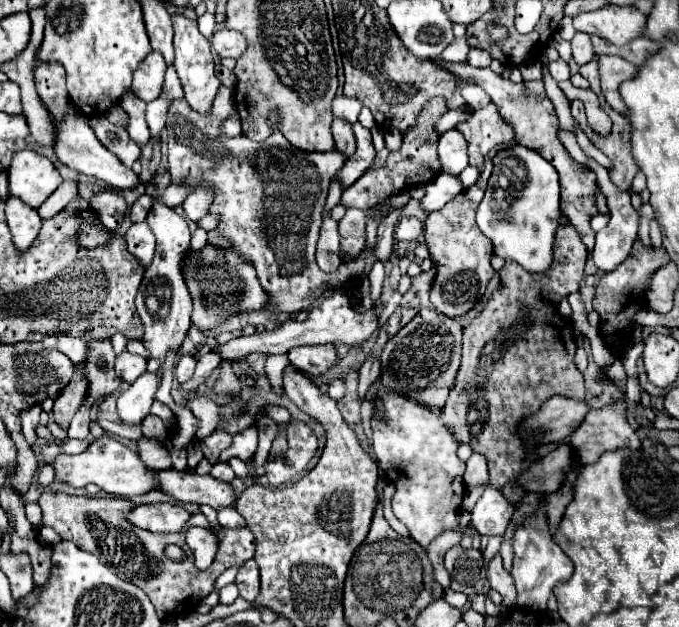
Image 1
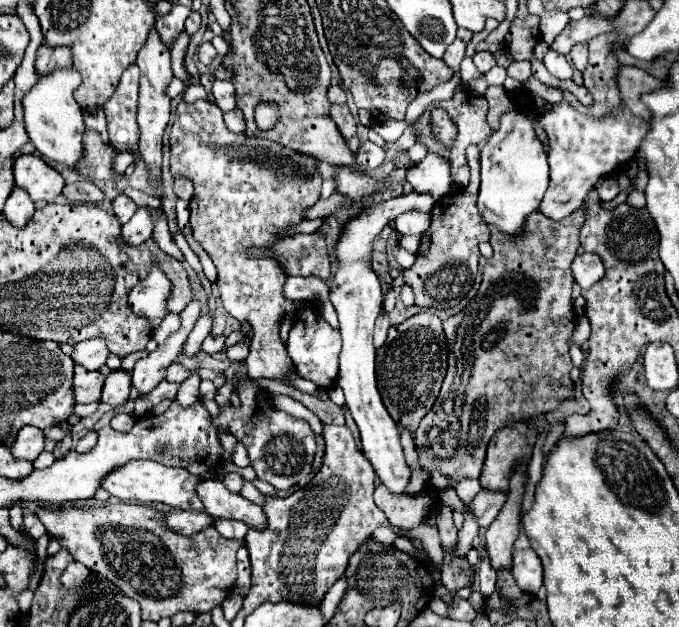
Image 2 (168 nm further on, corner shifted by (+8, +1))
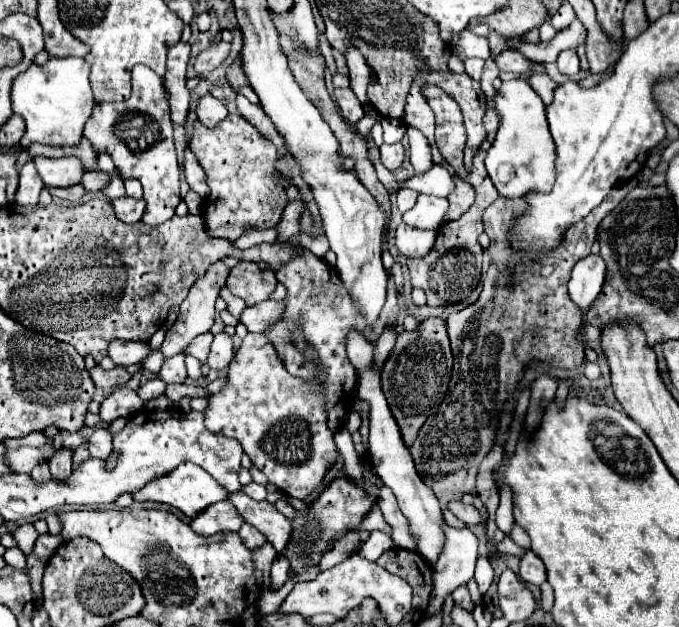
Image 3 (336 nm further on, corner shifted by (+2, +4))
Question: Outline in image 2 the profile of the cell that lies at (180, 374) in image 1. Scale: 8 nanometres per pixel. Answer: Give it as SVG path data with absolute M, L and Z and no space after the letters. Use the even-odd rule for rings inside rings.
M172 362L172 364L166 368L166 376L164 376L164 378L166 378L168 382L178 382L178 384L180 384L180 382L184 382L188 376L190 376L190 370L188 370L188 368L184 368L184 366L178 364L178 362Z

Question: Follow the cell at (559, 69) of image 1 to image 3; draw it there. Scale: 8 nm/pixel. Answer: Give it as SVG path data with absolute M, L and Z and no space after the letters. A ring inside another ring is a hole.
M572 49L562 51L562 53L558 55L558 59L556 59L556 65L558 65L560 73L564 73L564 75L568 75L568 77L578 75L578 71L580 71L578 55L576 55L576 51L572 51Z

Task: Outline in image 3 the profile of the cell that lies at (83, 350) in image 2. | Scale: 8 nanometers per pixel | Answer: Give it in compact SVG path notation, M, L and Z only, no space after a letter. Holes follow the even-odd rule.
M114 339L114 341L108 343L108 357L116 365L140 363L148 353L150 353L148 345L140 345L140 343L132 343L132 341L122 341L122 339Z

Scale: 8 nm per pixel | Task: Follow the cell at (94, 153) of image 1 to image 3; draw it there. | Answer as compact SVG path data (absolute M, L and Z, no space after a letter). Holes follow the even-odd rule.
M66 57L50 59L42 67L28 67L12 85L12 111L26 121L26 133L20 145L26 149L32 143L50 147L76 147L84 137L84 125L94 109L92 89L88 81L90 69L84 59Z

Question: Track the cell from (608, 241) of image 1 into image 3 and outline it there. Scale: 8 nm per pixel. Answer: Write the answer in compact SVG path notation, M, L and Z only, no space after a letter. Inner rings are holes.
M588 255L574 265L568 291L572 301L580 309L586 311L588 305L598 297L604 283L604 275L606 275L606 265L600 259L600 255Z

